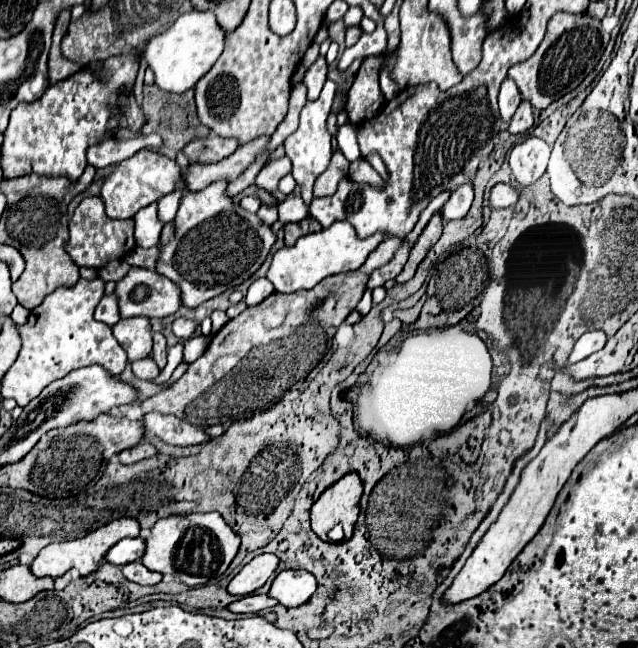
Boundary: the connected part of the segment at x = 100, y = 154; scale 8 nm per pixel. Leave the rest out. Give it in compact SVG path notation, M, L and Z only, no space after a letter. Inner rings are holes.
M157 134L139 135L120 141L120 139L108 139L88 149L88 163L94 167L106 167L110 163L120 163L126 157L138 153L143 148L150 147L160 149L163 146L162 138Z

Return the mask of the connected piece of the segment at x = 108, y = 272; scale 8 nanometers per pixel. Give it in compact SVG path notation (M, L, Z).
M114 261L114 263L106 265L106 267L102 267L102 269L98 271L98 277L106 279L106 281L118 281L118 279L122 279L130 269L132 269L132 267L130 267L128 263L124 263L124 261Z

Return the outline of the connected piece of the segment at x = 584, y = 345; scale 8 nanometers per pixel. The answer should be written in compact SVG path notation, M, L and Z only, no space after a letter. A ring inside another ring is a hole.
M594 329L594 331L586 331L574 345L570 357L568 357L568 363L578 363L582 361L584 357L596 353L598 349L602 349L606 345L606 333L600 331L600 329Z

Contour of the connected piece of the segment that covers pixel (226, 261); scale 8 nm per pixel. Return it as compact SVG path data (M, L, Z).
M212 183L210 187L202 189L202 191L186 191L182 195L180 207L178 207L178 215L176 215L176 237L168 243L168 245L160 245L162 247L162 255L158 259L158 273L166 275L168 279L172 279L174 283L180 285L182 289L182 305L194 309L200 303L224 293L230 287L240 285L244 279L248 279L266 259L266 255L270 253L270 247L276 241L276 235L266 229L262 229L262 221L244 211L240 205L234 205L230 197L226 197L224 193L226 183Z

